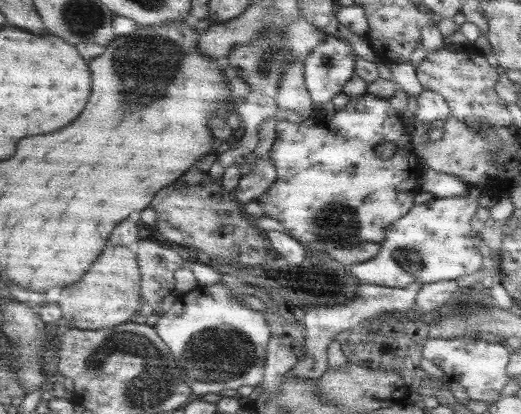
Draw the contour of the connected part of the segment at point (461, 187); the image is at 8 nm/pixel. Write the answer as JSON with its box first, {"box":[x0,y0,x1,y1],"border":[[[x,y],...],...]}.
{"box":[420,172,470,198],"border":[[[422,172],[420,176],[420,192],[428,192],[434,198],[464,198],[470,188],[452,174],[444,174],[444,172]]]}

